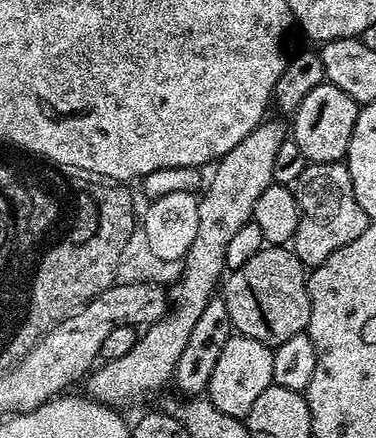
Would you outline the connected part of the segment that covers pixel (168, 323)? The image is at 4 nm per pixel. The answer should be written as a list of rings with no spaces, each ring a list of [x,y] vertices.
[[[277,118],[278,120],[271,119],[263,121],[258,127],[251,129],[251,133],[247,133],[247,137],[243,137],[243,141],[239,141],[239,145],[235,145],[235,149],[231,149],[231,153],[227,153],[222,159],[217,160],[215,164],[217,172],[210,179],[208,176],[207,186],[204,188],[204,191],[206,190],[205,196],[202,194],[197,200],[199,205],[199,233],[195,237],[195,241],[191,241],[191,249],[187,249],[184,257],[185,268],[182,275],[179,276],[176,283],[172,284],[171,306],[161,319],[140,332],[130,351],[125,353],[123,357],[111,359],[94,366],[83,383],[83,388],[85,387],[84,394],[88,398],[93,399],[96,403],[104,403],[106,407],[125,409],[128,403],[139,402],[144,395],[159,390],[165,382],[169,383],[174,378],[177,362],[183,354],[183,349],[187,346],[191,329],[194,328],[196,321],[202,316],[203,309],[207,308],[209,299],[215,295],[216,289],[214,288],[216,285],[218,288],[223,276],[226,274],[225,254],[227,253],[227,245],[235,238],[235,232],[238,229],[243,229],[243,225],[247,225],[252,220],[255,201],[259,201],[263,189],[267,189],[273,183],[275,153],[287,137],[287,127],[286,124],[284,127],[280,123],[280,121],[282,122],[280,118]]]

